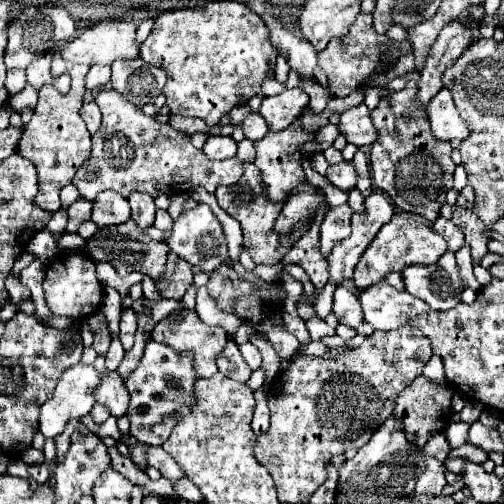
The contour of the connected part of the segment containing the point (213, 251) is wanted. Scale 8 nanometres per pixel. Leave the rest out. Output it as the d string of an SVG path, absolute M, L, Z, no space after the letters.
M197 204L193 210L181 212L181 216L175 220L169 238L165 240L171 252L175 252L179 258L187 260L191 266L201 266L203 272L213 272L221 262L229 258L227 254L227 240L221 228L221 222L215 218L211 208L207 204Z

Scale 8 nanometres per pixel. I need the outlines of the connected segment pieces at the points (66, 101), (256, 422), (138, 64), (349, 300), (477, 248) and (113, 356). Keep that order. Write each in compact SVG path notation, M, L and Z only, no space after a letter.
M59 52L53 56L51 76L61 76L61 74L71 76L71 88L69 88L67 94L61 94L55 86L43 86L39 90L39 102L35 106L35 114L25 124L23 136L21 136L19 146L17 146L17 154L31 160L37 168L39 192L37 192L33 202L43 210L59 210L61 208L61 200L59 200L61 188L73 180L77 168L91 154L91 134L87 132L85 122L79 114L79 108L83 104L81 100L83 100L83 94L85 94L83 80L85 80L87 70L89 70L87 66L65 62Z
M263 390L255 392L255 400L257 400L257 408L255 408L255 416L253 416L253 432L255 436L265 434L269 430L269 408L267 408L267 398Z
M139 56L133 60L115 60L111 64L111 86L135 106L153 102L165 86L165 72L145 64Z
M341 284L335 290L335 302L333 302L333 312L331 314L341 324L345 324L349 328L357 328L363 322L363 312L361 312L359 300Z
M457 206L453 210L453 224L461 228L465 240L469 242L473 260L481 262L481 258L487 254L487 242L489 242L487 226L469 208L463 206Z
M113 338L113 340L111 340L111 346L109 346L107 354L105 354L105 358L107 358L107 368L109 368L109 370L117 370L117 366L119 366L121 360L123 360L123 356L125 356L125 350L123 350L119 338Z

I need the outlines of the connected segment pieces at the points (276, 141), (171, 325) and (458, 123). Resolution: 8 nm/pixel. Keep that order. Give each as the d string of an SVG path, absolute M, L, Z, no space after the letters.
M297 118L287 130L283 130L283 132L269 130L261 140L255 142L255 148L257 148L255 166L261 172L263 188L269 196L269 202L283 202L301 182L305 182L305 170L303 170L303 164L301 164L301 160L305 158L303 146L307 142L311 142L313 138L315 138L315 134L303 130L301 120Z
M179 308L179 310L173 312L173 314L175 314L175 316L167 316L167 318L163 318L163 320L155 326L151 338L153 338L155 342L161 342L161 344L167 344L167 346L175 348L177 352L193 350L197 376L209 378L209 374L215 374L215 372L217 372L215 360L217 360L217 356L221 354L221 348L225 348L225 344L227 344L227 340L229 340L229 338L227 338L227 332L225 332L221 326L215 326L215 328L213 328L213 326L205 326L205 324L199 320L199 316L197 316L195 310Z
M447 88L439 90L439 94L431 98L431 102L427 104L427 116L431 122L431 132L439 140L453 140L453 138L463 140L469 136L469 130L461 120L453 104L451 92Z

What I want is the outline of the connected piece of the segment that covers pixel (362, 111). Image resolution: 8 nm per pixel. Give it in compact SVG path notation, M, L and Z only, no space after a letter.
M365 104L341 114L339 132L347 138L347 142L355 146L371 146L377 140L377 130L371 122L369 108Z

